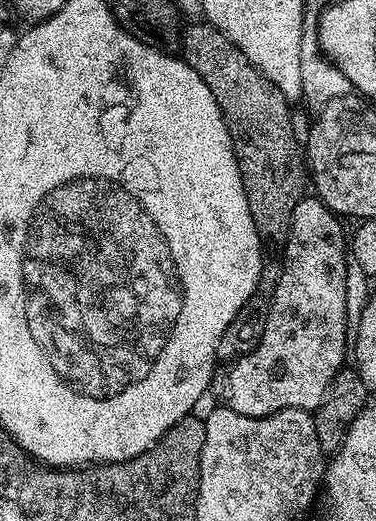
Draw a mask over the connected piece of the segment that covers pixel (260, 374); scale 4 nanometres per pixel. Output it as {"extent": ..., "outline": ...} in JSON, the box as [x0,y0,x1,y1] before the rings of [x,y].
{"extent":[211,195,351,418],"outline":[[[316,195],[302,196],[295,206],[289,227],[290,241],[325,241],[315,245],[313,252],[309,252],[307,245],[301,244],[294,256],[286,258],[285,268],[290,273],[280,273],[277,289],[273,291],[273,299],[269,301],[269,316],[265,320],[265,329],[255,350],[216,369],[211,385],[212,391],[217,391],[217,396],[221,399],[218,401],[224,407],[235,410],[235,414],[263,418],[288,408],[298,408],[310,414],[316,413],[318,406],[329,393],[329,387],[337,373],[346,367],[345,352],[347,356],[347,345],[351,340],[351,334],[347,330],[347,232],[345,234],[341,229],[340,223],[342,224],[342,221],[337,213],[332,212]]]}

